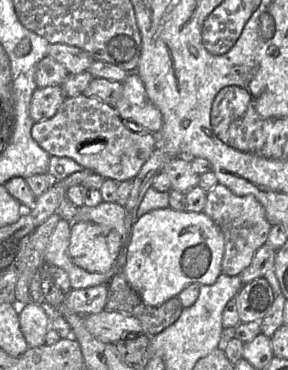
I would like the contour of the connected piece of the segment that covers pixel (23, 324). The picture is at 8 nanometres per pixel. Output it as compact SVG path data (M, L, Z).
M27 303L18 306L20 329L29 347L45 344L45 336L49 330L47 306Z

